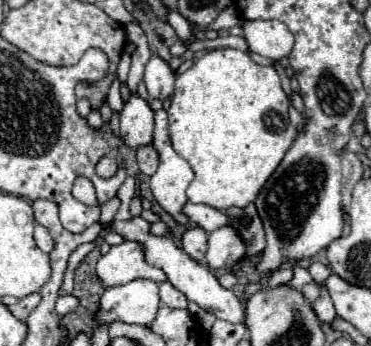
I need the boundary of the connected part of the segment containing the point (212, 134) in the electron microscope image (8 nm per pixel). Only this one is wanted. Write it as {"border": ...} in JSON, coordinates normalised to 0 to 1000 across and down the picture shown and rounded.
{"border":[[[642,142],[561,147],[501,211],[474,223],[474,263],[453,315],[453,373],[469,436],[496,454],[523,494],[523,523],[501,552],[507,575],[593,610],[679,587],[803,390],[776,344],[776,286],[755,251],[744,199],[685,182],[663,147]]]}

